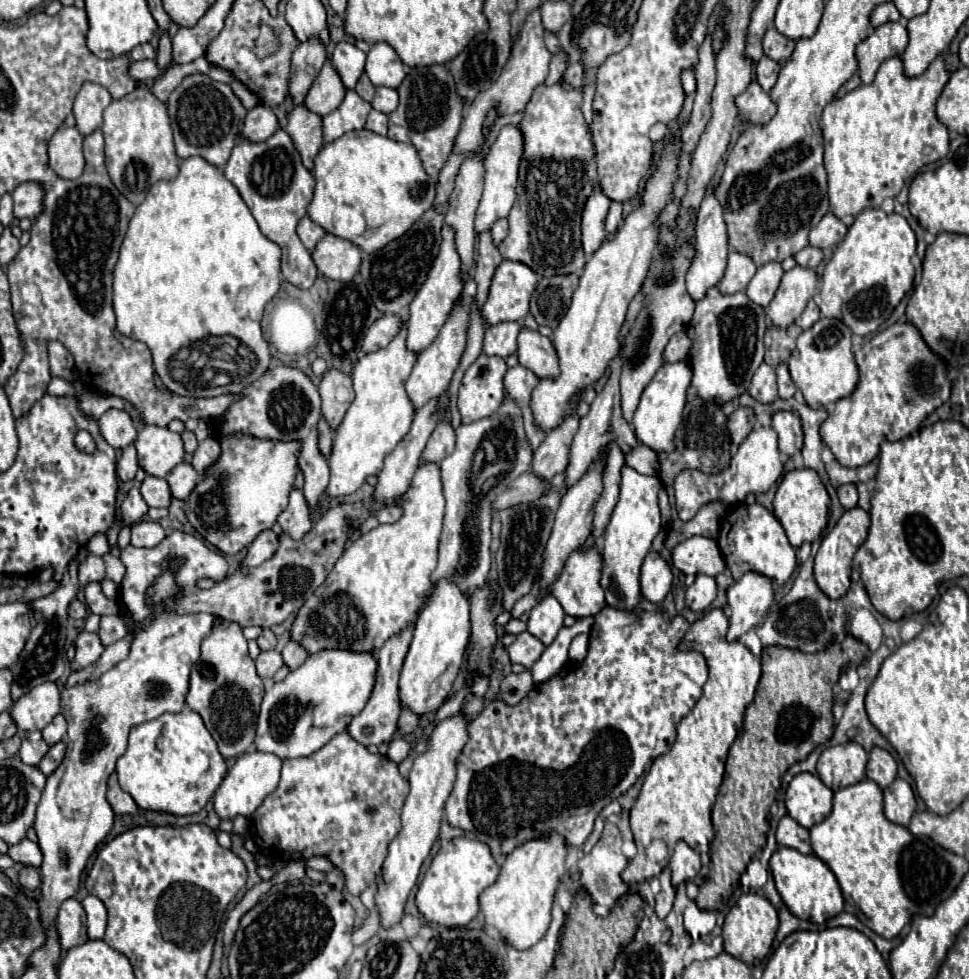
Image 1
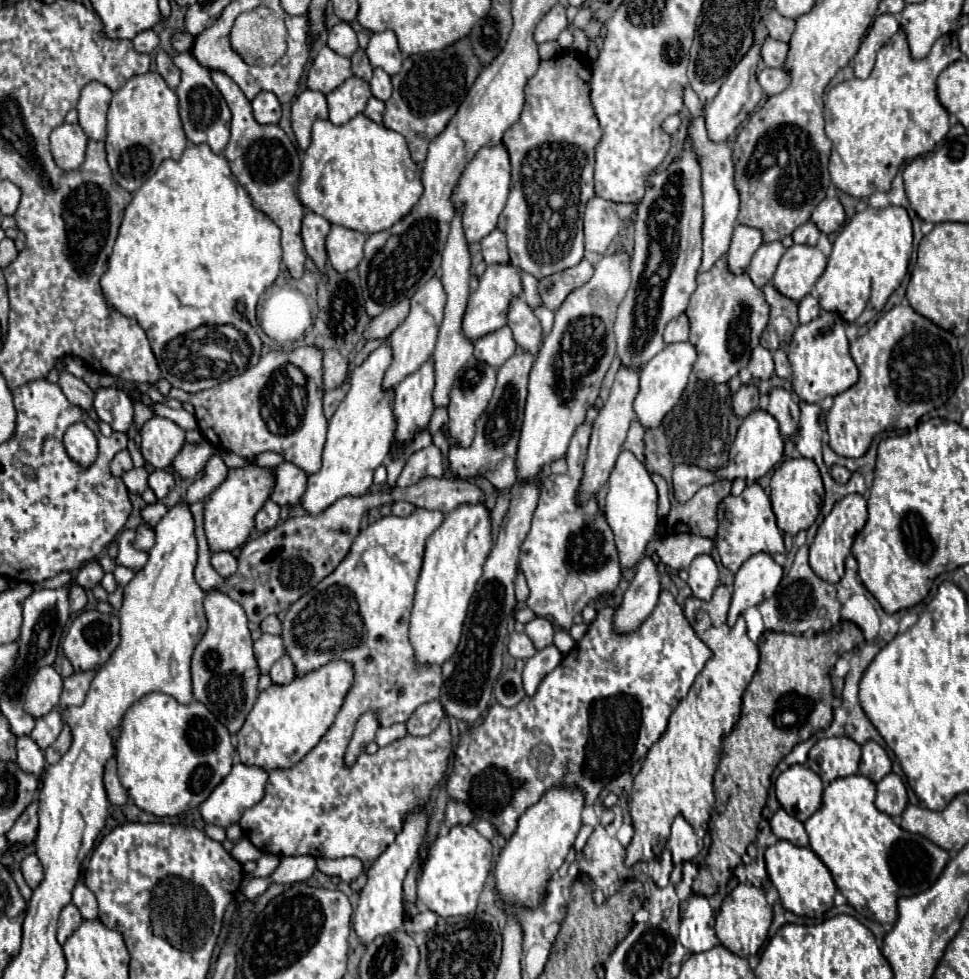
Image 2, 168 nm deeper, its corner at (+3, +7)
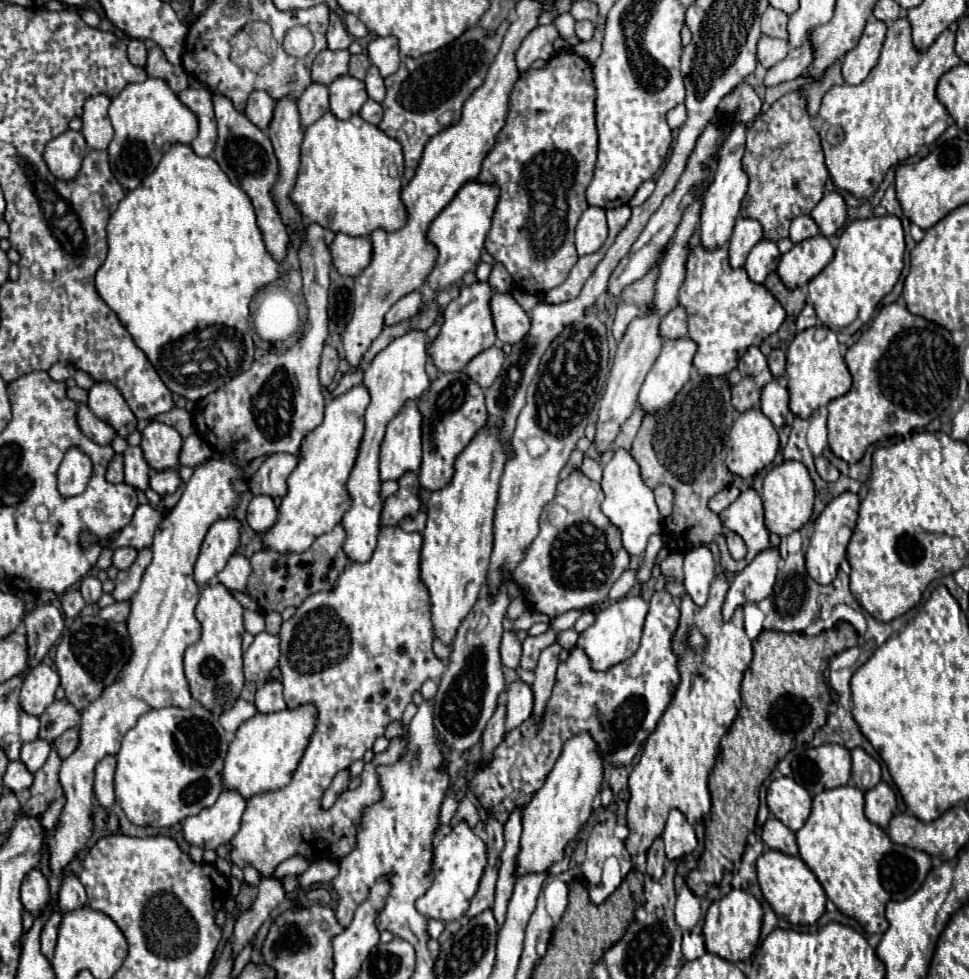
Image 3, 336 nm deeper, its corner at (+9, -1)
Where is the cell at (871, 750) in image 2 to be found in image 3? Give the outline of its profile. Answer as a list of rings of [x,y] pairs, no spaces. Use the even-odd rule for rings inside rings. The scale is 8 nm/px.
[[[852,750],[852,780],[860,790],[868,790],[880,782],[880,764],[864,750]]]

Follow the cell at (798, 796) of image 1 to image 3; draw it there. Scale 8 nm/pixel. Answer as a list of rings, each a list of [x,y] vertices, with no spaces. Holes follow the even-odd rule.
[[[778,778],[768,788],[768,808],[774,818],[784,822],[792,832],[804,826],[810,816],[812,796],[792,778]]]

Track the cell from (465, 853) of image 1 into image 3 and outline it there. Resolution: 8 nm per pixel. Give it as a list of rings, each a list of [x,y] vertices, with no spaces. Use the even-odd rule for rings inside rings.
[[[460,822],[452,828],[450,834],[446,834],[434,848],[434,870],[432,870],[432,886],[426,890],[422,898],[416,900],[416,910],[424,914],[426,918],[436,920],[460,920],[468,906],[472,896],[478,890],[480,878],[484,874],[486,866],[486,844],[470,830],[466,822]]]

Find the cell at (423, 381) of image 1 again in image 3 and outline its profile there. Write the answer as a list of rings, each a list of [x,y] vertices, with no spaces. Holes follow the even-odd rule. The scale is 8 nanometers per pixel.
[[[416,400],[406,402],[400,414],[388,424],[380,448],[380,478],[400,480],[406,472],[418,472],[422,458],[420,440],[422,414]]]

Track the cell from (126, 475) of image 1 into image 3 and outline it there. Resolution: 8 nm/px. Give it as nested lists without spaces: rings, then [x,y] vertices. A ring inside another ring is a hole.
[[[114,456],[114,460],[110,462],[108,466],[108,472],[106,472],[106,478],[108,482],[124,482],[124,472],[122,472],[122,456]]]

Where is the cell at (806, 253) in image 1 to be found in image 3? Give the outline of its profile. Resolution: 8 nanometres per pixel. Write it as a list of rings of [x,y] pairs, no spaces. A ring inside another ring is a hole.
[[[804,214],[804,216],[796,216],[790,224],[790,240],[796,244],[796,242],[802,242],[810,236],[816,236],[820,230],[816,226],[816,222],[812,220],[812,216]]]

